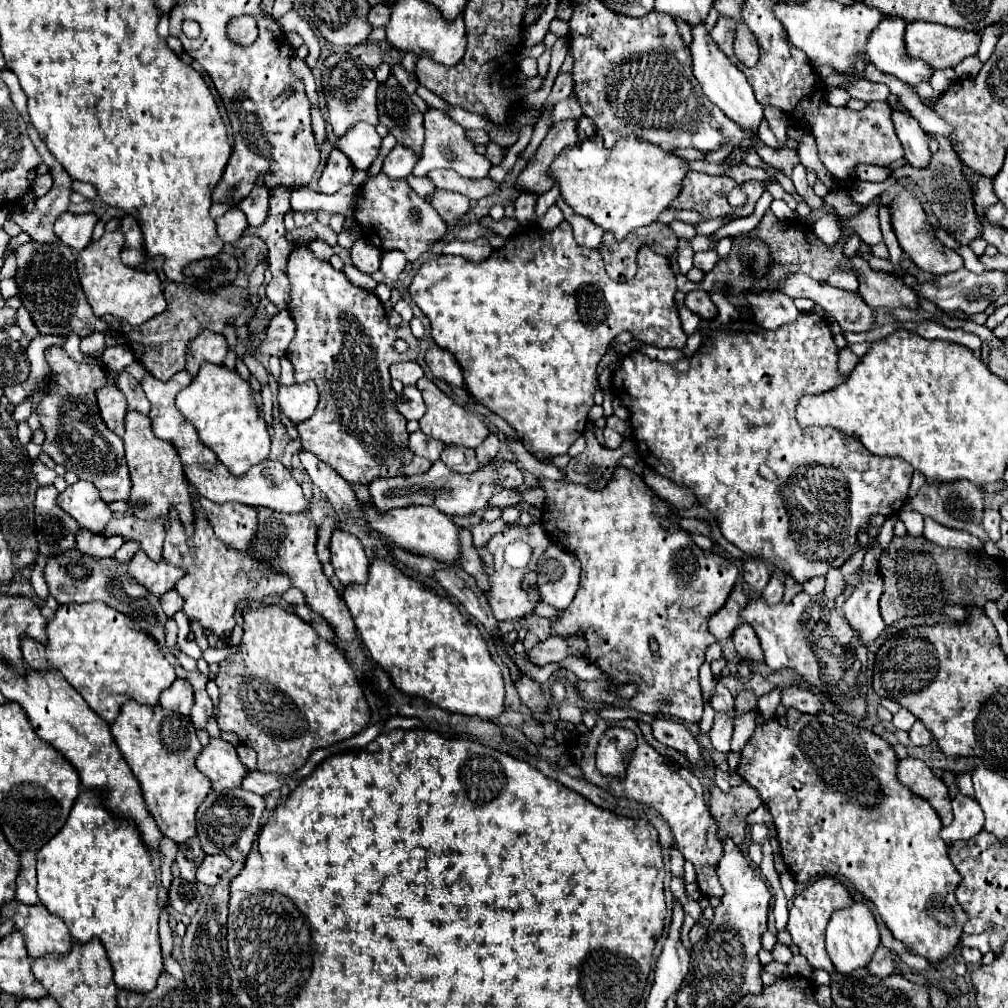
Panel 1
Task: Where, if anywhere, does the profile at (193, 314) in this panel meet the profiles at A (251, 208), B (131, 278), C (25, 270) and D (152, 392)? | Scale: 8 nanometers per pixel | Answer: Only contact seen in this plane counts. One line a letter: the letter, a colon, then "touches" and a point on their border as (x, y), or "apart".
A: apart
B: touches (162, 311)
C: touches (103, 321)
D: touches (168, 379)

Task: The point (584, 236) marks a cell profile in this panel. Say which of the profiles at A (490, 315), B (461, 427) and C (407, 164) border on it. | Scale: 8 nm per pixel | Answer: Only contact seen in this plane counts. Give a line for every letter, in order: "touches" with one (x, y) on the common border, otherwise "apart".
A: touches (575, 238)
B: apart
C: apart

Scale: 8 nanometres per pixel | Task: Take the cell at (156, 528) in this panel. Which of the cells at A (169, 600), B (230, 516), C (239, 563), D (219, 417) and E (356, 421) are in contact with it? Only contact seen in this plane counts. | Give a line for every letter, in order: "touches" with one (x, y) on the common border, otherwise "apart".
A: apart
B: apart
C: touches (164, 539)
D: apart
E: apart

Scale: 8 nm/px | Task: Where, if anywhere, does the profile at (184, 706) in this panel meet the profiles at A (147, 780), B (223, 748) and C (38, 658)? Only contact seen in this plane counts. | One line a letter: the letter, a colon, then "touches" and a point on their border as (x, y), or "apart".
A: touches (172, 711)
B: apart
C: touches (165, 689)

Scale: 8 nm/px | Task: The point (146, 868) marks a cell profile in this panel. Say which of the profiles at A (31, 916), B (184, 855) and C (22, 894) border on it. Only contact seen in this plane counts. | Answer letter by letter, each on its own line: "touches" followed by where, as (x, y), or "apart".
A: touches (59, 917)
B: apart
C: touches (36, 878)

